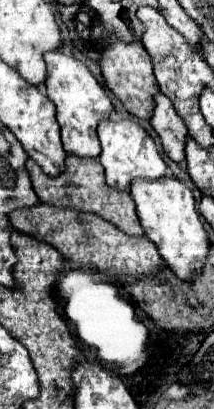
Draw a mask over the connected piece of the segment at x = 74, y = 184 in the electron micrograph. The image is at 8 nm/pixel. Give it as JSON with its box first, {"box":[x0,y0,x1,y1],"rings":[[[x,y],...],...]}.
{"box":[27,155,143,237],"rings":[[[69,155],[65,165],[67,167],[59,177],[49,177],[41,171],[39,165],[35,165],[31,159],[27,159],[27,171],[29,171],[29,177],[33,181],[33,189],[43,203],[51,203],[51,205],[57,205],[57,207],[99,215],[101,219],[113,223],[123,233],[143,237],[143,227],[139,223],[139,217],[137,217],[135,203],[133,203],[131,195],[127,191],[115,191],[113,187],[107,187],[103,167],[97,159],[79,159],[75,155]]]}

